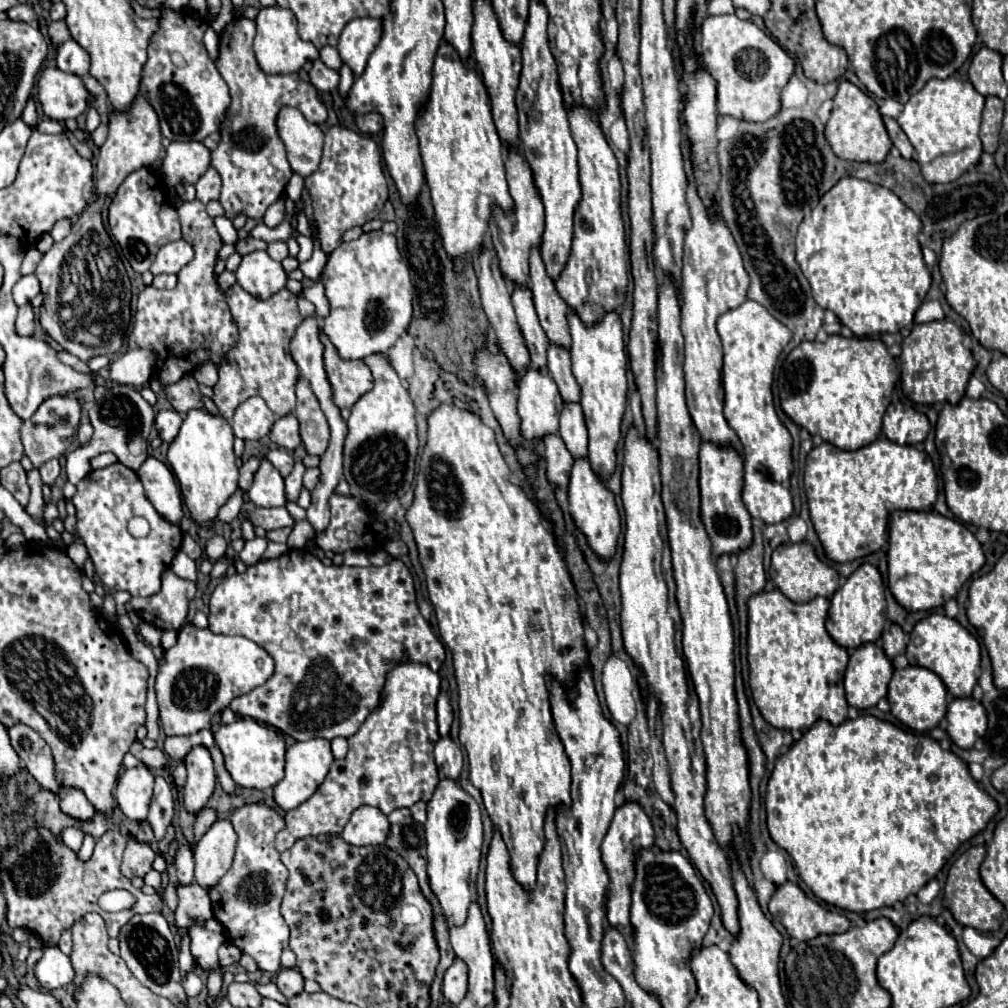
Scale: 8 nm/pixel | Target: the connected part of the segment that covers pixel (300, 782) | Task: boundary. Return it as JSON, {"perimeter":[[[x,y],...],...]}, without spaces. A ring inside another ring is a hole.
{"perimeter":[[[314,737],[314,739],[308,739],[308,741],[296,741],[294,745],[290,745],[286,749],[286,775],[274,787],[274,799],[276,799],[276,803],[284,811],[290,811],[296,805],[304,803],[316,791],[316,787],[324,781],[324,777],[328,775],[328,769],[332,765],[332,761],[334,761],[334,755],[332,755],[328,739]]]}

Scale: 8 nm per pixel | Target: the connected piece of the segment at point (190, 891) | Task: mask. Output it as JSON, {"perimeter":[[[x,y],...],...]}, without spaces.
{"perimeter":[[[190,883],[190,885],[176,885],[176,895],[180,899],[178,909],[174,913],[176,919],[176,927],[186,927],[188,929],[188,913],[196,913],[196,917],[204,917],[210,919],[214,917],[212,913],[212,901],[208,897],[208,893],[204,889],[200,889],[200,885]]]}

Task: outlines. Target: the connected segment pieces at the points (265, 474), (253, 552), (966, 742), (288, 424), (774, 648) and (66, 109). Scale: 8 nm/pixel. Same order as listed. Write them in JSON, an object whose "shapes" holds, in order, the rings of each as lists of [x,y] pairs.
{"shapes":[[[[262,459],[258,471],[254,473],[248,497],[256,507],[282,507],[286,503],[284,479],[268,459]]],[[[254,537],[252,541],[246,541],[244,549],[238,553],[240,561],[244,561],[246,565],[258,563],[260,557],[262,557],[262,553],[266,551],[266,543],[268,543],[266,537]]],[[[966,697],[966,699],[952,699],[946,713],[948,721],[948,735],[960,749],[974,747],[976,739],[986,733],[986,713],[984,707]]],[[[286,415],[286,417],[280,417],[274,427],[270,429],[270,439],[278,445],[278,447],[284,447],[288,451],[294,451],[302,439],[300,439],[300,433],[298,433],[298,421],[294,415]]],[[[778,589],[762,591],[748,601],[748,665],[750,665],[750,689],[754,703],[762,717],[776,729],[810,729],[818,719],[826,719],[832,725],[846,721],[848,703],[844,697],[842,677],[848,665],[848,651],[832,641],[826,633],[824,621],[828,613],[828,599],[816,597],[808,603],[792,603]]],[[[46,67],[38,81],[38,99],[46,117],[66,121],[78,117],[88,107],[88,91],[84,81],[56,67]]]]}

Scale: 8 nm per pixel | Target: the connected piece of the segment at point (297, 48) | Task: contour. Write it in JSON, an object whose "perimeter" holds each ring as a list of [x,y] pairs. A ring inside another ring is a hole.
{"perimeter":[[[262,7],[256,17],[258,33],[254,39],[254,55],[260,69],[268,75],[288,75],[298,73],[306,61],[320,59],[318,49],[310,41],[302,41],[296,27],[296,17],[290,9],[276,7]]]}

